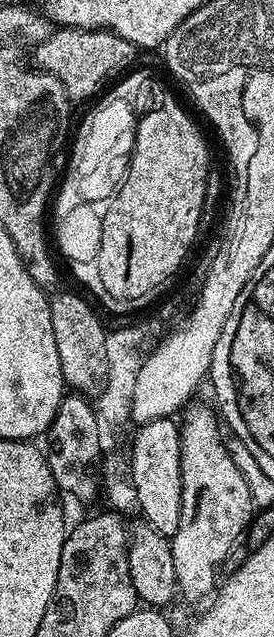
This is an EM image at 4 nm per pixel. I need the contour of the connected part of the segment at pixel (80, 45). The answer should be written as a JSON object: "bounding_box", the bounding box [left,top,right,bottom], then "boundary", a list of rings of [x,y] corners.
{"bounding_box":[33,28,137,102],"boundary":[[[59,28],[52,31],[51,36],[45,38],[45,42],[34,45],[33,52],[35,52],[34,67],[41,68],[45,72],[52,72],[66,86],[68,96],[75,102],[87,100],[91,95],[94,97],[108,83],[106,80],[110,76],[118,77],[124,70],[130,69],[132,67],[132,65],[130,66],[131,59],[137,55],[135,45],[117,34],[107,31],[106,28]]]}

